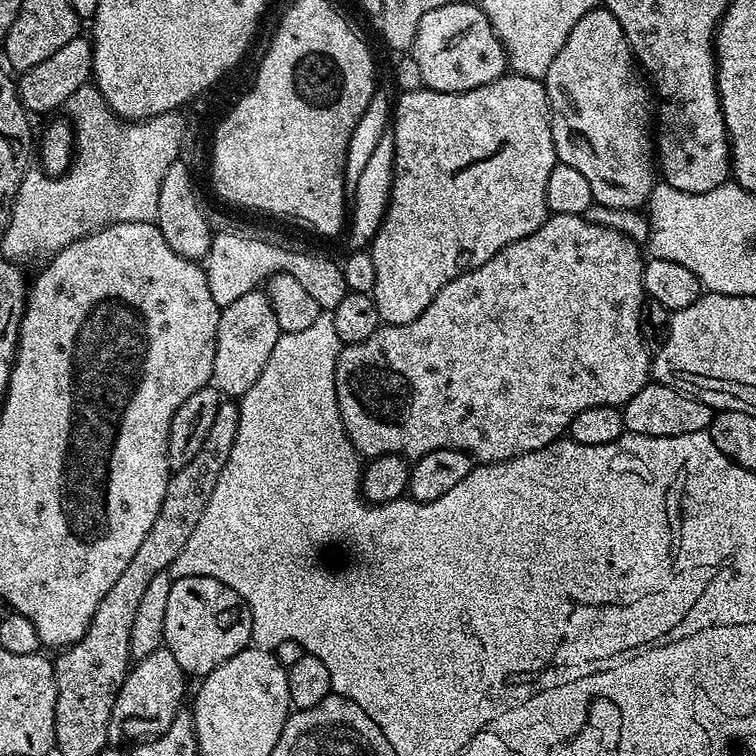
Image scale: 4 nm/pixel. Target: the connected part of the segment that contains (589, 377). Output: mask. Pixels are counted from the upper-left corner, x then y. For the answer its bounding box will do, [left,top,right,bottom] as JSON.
[336,215,650,464]

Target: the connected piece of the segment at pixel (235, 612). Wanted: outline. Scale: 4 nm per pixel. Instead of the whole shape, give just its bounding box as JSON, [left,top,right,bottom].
[163,576,252,678]

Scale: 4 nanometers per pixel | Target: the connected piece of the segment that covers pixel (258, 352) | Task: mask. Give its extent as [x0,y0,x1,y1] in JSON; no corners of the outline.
[211,291,280,398]

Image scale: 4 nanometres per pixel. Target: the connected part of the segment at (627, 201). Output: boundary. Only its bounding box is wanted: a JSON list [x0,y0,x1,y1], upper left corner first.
[543,6,658,209]

